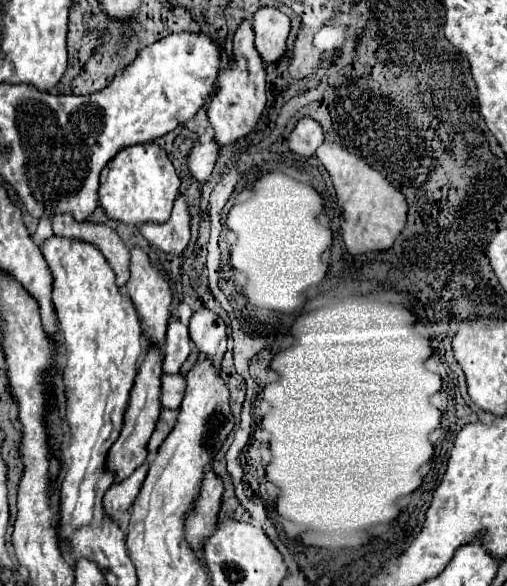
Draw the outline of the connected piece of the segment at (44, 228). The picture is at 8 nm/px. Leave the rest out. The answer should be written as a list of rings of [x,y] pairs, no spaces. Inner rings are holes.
[[[40,218],[40,222],[38,222],[38,230],[36,230],[36,234],[34,234],[34,242],[36,242],[38,246],[42,246],[42,240],[50,238],[50,234],[52,234],[52,220],[48,220],[48,218]]]

